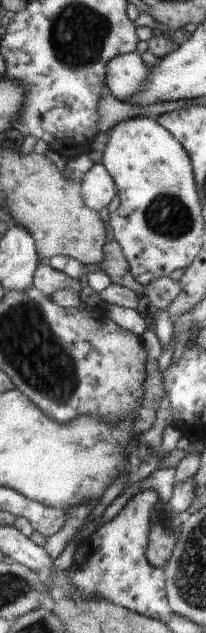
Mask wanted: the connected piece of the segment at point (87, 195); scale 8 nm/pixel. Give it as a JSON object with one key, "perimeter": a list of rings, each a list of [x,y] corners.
{"perimeter":[[[93,164],[81,180],[84,202],[97,213],[115,197],[116,182],[103,164]]]}

